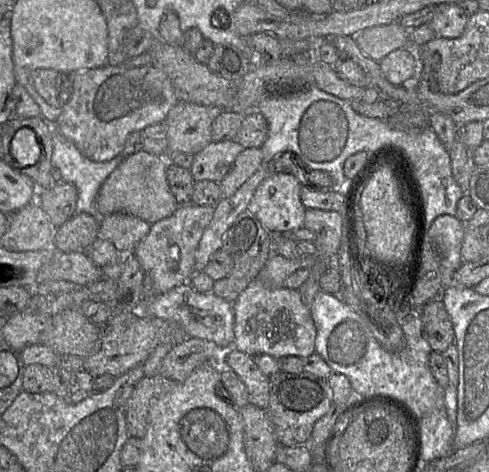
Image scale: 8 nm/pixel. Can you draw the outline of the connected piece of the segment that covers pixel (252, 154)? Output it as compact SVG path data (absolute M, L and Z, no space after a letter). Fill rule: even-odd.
M245 148L236 158L229 173L219 183L222 191L222 199L233 196L255 174L262 163L262 148Z

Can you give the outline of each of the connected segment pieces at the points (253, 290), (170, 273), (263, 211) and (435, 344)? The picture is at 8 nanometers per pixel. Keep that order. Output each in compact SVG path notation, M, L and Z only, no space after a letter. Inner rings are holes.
M255 279L233 303L233 313L234 349L251 356L267 354L275 359L289 355L303 358L315 352L316 327L298 290L270 289Z
M194 204L179 206L170 217L152 224L150 233L134 248L132 253L139 261L144 272L152 277L156 294L163 294L182 284L190 283L195 274L196 251L205 230L213 219L214 211L215 206L197 206Z
M272 173L256 189L248 209L271 234L303 227L302 184L289 173Z
M441 295L428 302L420 313L425 339L433 351L442 353L450 344L455 343L453 324Z

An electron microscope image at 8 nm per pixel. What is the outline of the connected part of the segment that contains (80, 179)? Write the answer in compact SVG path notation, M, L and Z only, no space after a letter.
M53 127L52 139L52 157L51 165L56 167L61 172L63 182L73 184L78 191L78 199L76 204L76 213L87 213L93 216L98 222L101 222L104 217L96 209L96 198L98 192L107 180L107 178L118 168L123 162L122 156L115 157L108 162L94 162L83 156L77 147L70 140L65 138L55 127Z

